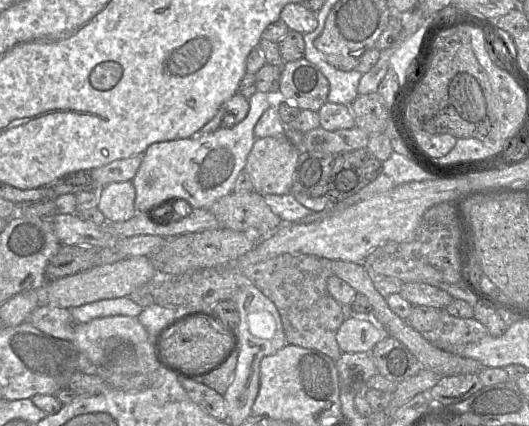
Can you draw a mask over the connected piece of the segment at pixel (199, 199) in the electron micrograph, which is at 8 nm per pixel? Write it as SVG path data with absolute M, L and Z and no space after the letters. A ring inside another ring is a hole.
M258 90L248 102L247 116L233 127L221 127L211 133L197 132L190 138L151 144L131 181L136 190L135 214L149 216L149 213L157 213L163 217L167 211L174 209L177 199L186 201L191 208L208 209L219 198L230 194L256 140L254 127L270 107L267 94Z

